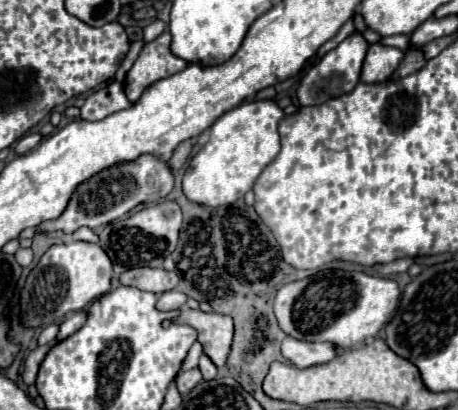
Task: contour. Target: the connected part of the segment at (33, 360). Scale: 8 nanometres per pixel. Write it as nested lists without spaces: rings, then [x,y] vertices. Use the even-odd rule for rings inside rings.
[[[52,341],[48,345],[42,345],[42,347],[36,347],[34,351],[30,351],[30,355],[26,357],[24,361],[24,383],[26,385],[34,385],[36,381],[36,373],[38,373],[38,367],[42,363],[42,359],[46,357],[46,353],[56,345],[58,341]]]

